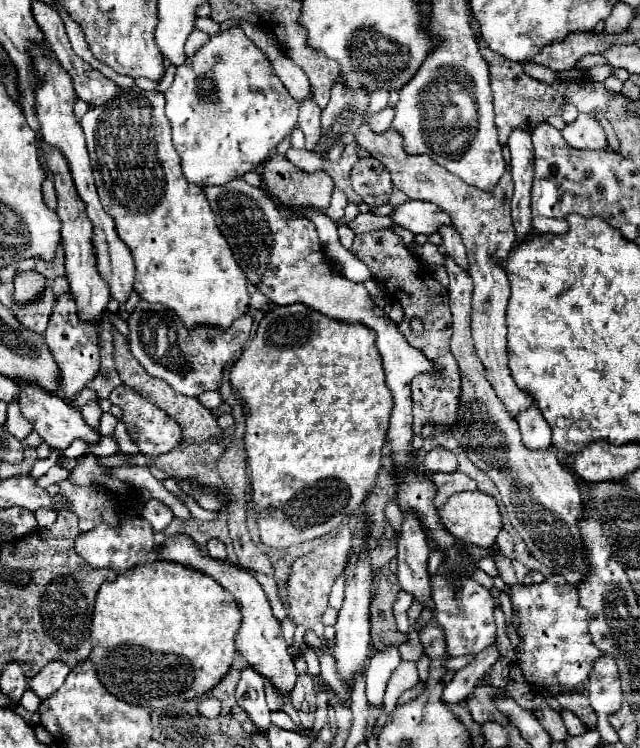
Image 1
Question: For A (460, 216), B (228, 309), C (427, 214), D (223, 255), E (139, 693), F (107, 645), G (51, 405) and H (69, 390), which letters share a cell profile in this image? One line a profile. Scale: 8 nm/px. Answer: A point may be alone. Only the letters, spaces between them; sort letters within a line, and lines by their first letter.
A
B D
C
E F
G
H

